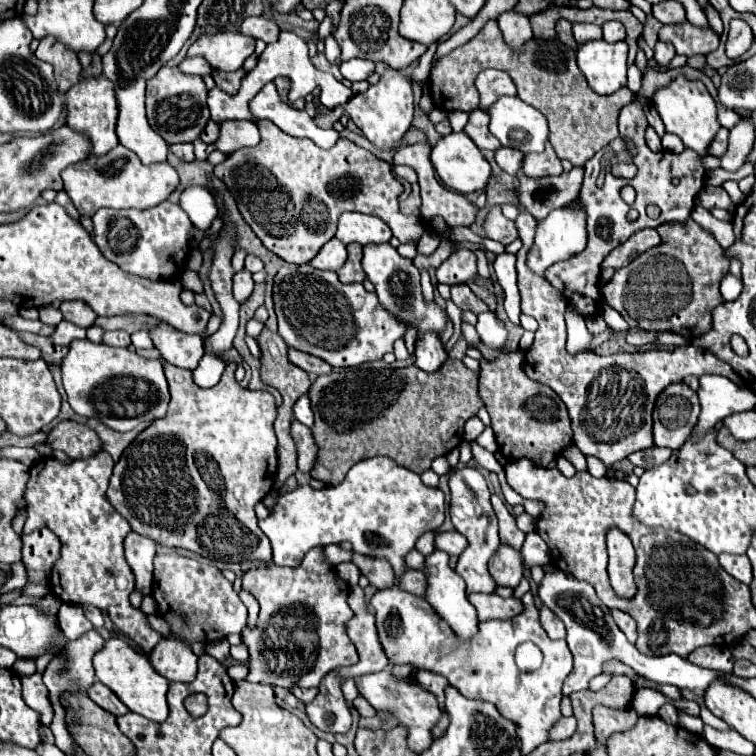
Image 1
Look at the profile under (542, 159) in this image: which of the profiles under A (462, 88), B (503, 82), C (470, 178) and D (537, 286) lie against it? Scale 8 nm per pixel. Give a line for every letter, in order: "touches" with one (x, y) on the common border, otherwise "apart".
A: touches (554, 150)
B: apart
C: apart
D: apart

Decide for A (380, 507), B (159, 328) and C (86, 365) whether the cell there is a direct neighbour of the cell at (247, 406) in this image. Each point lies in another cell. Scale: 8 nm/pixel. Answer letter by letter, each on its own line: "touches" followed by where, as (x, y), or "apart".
A: touches (268, 539)
B: touches (177, 366)
C: touches (168, 390)

